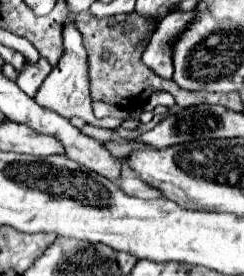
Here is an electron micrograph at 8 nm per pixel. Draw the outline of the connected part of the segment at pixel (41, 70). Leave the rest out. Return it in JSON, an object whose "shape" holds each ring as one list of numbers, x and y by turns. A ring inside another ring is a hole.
{"shape":[[40,58,36,66,32,66,32,64,26,62,26,70,19,74,16,82,21,90,24,90,31,98,34,98,38,88,51,70,52,67,48,64,46,58]]}

